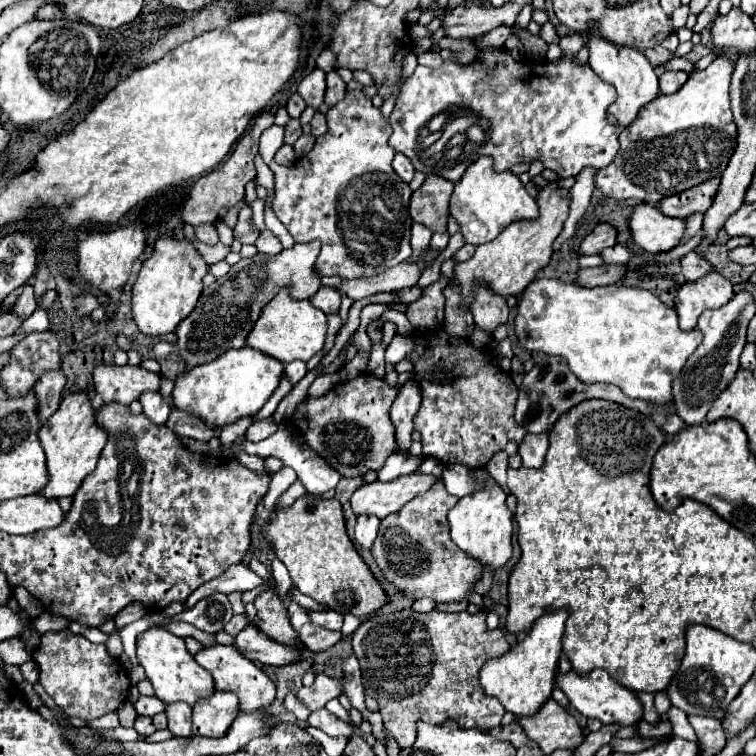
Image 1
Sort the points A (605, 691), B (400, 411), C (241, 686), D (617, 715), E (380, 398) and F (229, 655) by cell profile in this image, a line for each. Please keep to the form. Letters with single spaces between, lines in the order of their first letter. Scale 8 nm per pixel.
A D
B
C F
E

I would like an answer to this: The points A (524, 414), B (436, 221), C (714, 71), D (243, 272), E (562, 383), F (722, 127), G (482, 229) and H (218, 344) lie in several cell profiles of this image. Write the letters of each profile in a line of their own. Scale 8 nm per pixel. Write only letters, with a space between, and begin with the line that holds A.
A E
B
C F
D H
G

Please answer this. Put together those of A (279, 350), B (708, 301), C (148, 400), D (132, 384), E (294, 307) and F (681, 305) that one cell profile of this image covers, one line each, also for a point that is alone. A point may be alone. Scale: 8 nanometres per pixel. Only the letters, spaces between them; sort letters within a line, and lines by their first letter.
A E
B F
C
D

